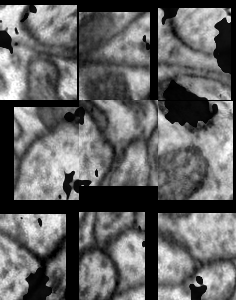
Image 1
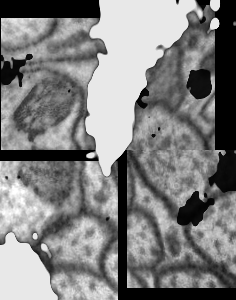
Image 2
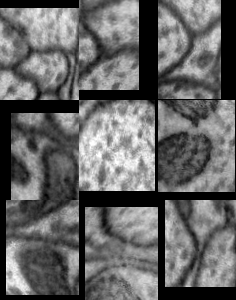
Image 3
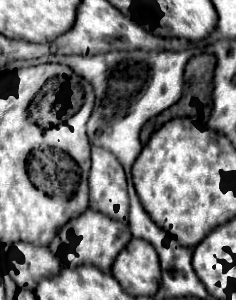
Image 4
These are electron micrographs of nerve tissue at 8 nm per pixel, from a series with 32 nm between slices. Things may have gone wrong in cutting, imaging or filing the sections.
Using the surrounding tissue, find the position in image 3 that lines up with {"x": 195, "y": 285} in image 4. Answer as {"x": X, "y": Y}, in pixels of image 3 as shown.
{"x": 181, "y": 68}

